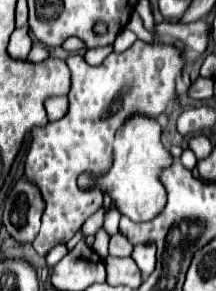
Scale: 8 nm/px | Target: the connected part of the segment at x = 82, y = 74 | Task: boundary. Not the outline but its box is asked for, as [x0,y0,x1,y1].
[25,39,189,257]

